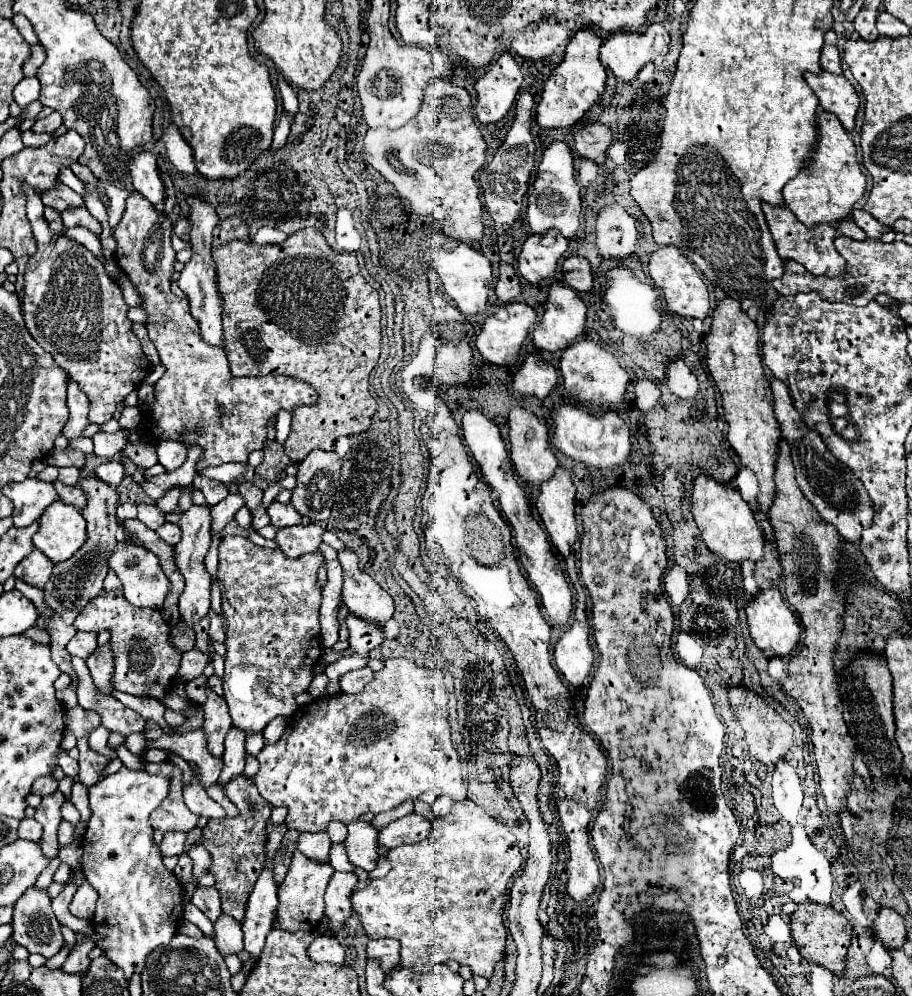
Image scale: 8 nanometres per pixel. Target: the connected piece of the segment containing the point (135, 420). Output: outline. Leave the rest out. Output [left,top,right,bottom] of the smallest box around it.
[119,406,141,430]

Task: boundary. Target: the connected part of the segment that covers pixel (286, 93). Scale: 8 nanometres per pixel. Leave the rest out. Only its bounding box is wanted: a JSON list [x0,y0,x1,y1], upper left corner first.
[279,78,297,120]

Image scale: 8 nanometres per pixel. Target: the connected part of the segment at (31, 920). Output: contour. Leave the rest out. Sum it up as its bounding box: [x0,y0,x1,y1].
[13,886,65,958]

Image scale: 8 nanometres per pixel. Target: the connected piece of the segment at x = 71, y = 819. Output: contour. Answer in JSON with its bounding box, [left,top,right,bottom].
[61,802,79,828]

